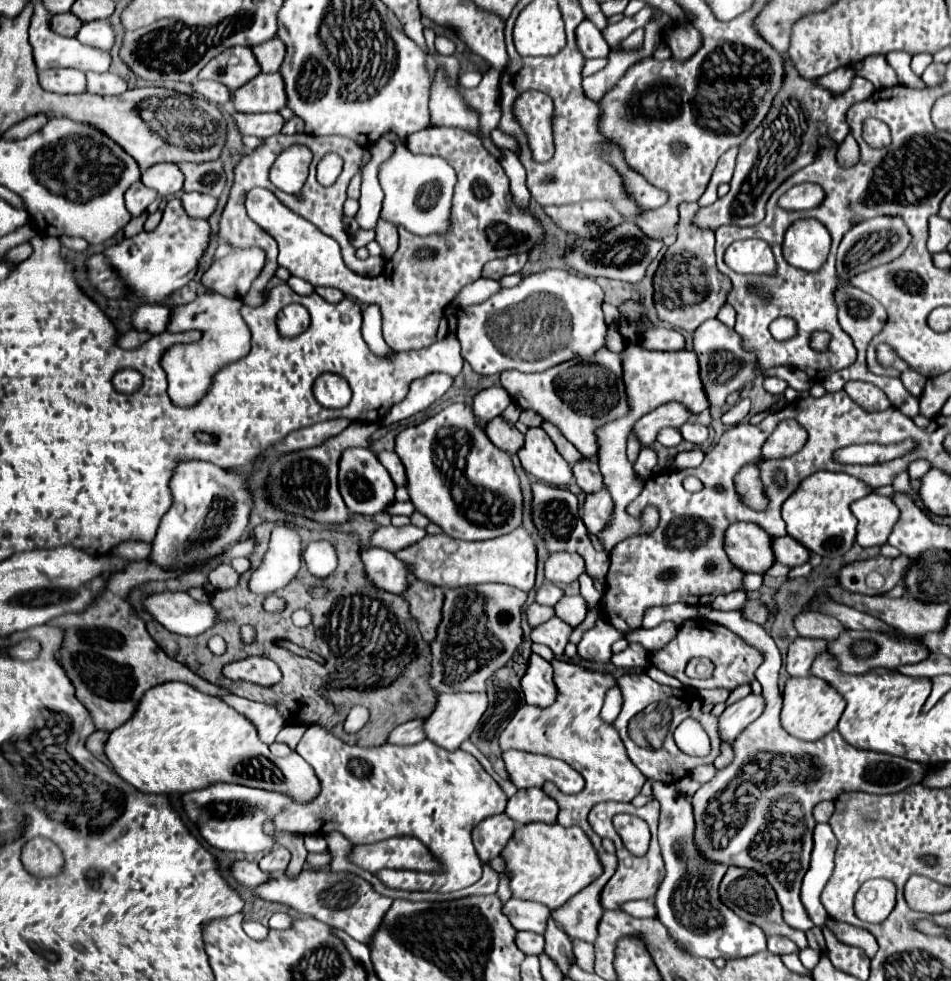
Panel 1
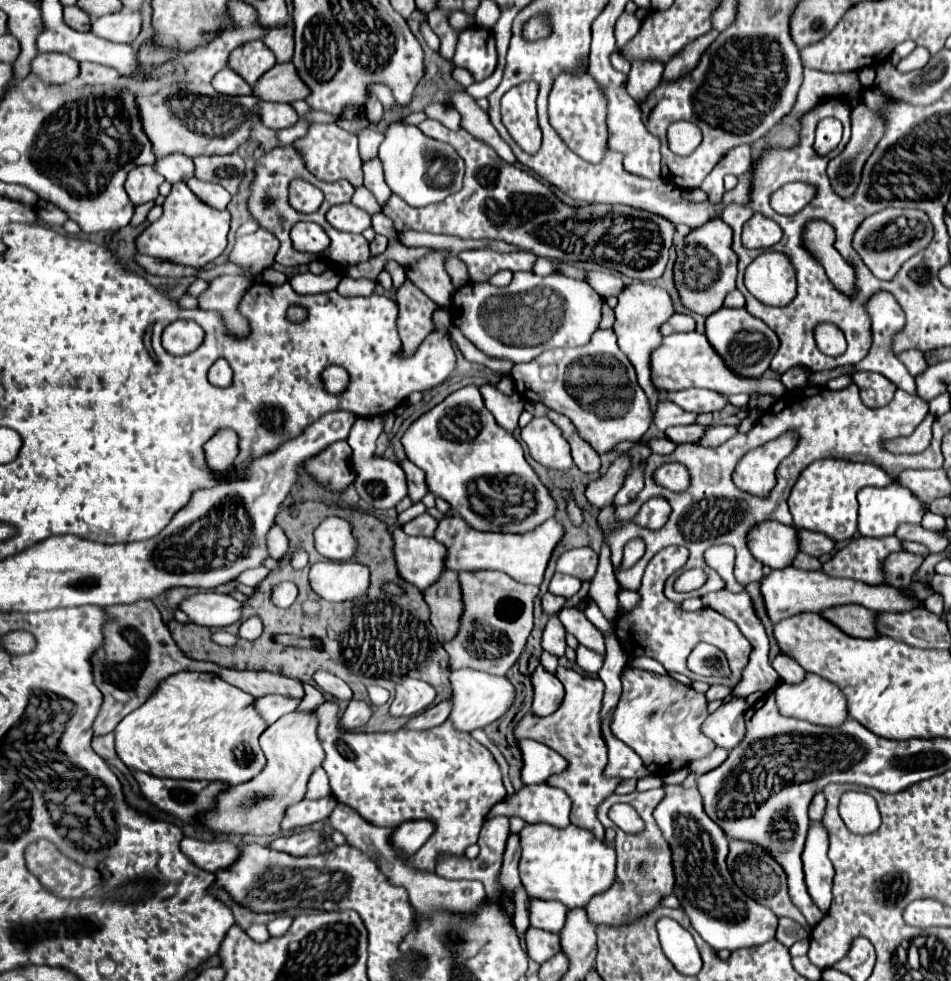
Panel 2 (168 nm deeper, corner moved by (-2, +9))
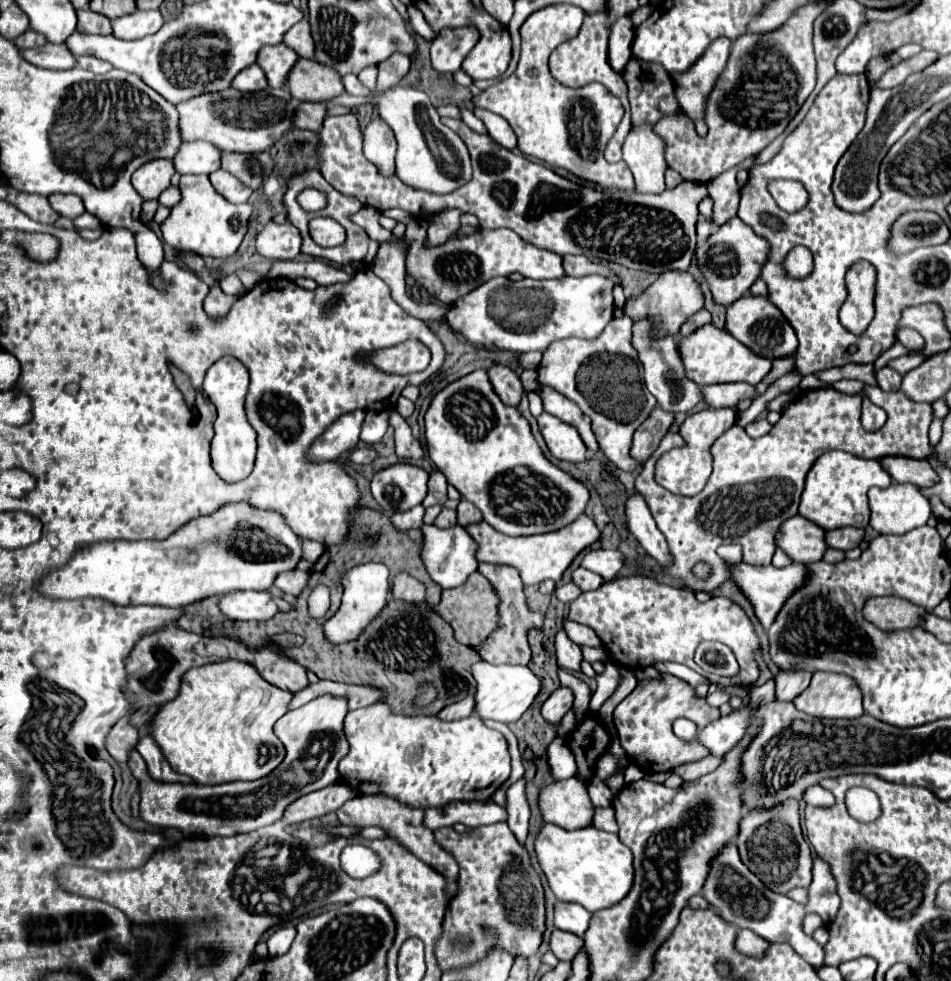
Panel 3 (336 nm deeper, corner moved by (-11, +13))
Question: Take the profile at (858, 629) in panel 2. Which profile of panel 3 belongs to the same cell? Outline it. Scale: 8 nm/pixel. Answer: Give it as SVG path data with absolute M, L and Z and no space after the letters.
M898 596L870 598L864 606L864 616L882 630L904 630L920 624L928 610Z

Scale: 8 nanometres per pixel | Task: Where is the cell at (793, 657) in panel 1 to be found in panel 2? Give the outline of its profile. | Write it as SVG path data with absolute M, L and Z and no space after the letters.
M781 652L771 664L785 682L793 684L793 682L801 682L805 678L805 670L799 666L799 662L793 660L791 656L787 656L785 652Z

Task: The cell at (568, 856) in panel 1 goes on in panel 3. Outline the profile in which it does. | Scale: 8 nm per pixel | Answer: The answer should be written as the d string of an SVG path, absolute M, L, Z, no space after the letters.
M544 824L536 838L536 854L556 898L582 904L588 912L614 906L634 884L630 848L620 842L618 834L602 832L594 826L570 832L554 824Z

